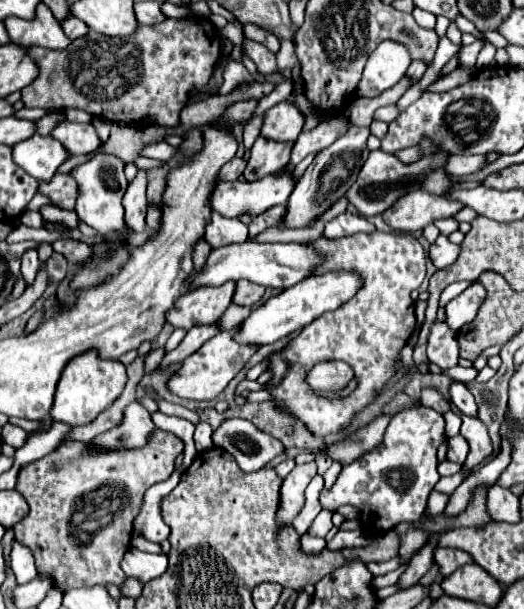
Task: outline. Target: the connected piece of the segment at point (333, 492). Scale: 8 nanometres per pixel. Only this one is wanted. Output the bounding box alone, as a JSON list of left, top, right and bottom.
[321,406,445,528]

